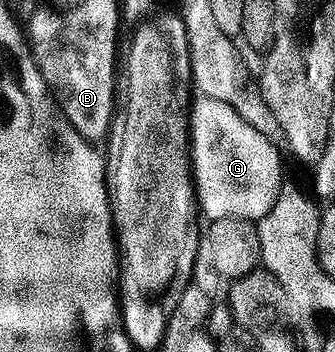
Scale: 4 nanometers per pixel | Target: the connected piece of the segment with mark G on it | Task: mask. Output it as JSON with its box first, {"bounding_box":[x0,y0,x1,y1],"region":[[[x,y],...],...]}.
{"bounding_box":[190,97,282,220],"region":[[[197,97],[190,114],[190,170],[194,175],[194,194],[198,206],[204,209],[205,219],[213,218],[246,218],[261,220],[271,210],[278,198],[282,185],[280,178],[281,151],[262,136],[230,104],[213,98]]]}

